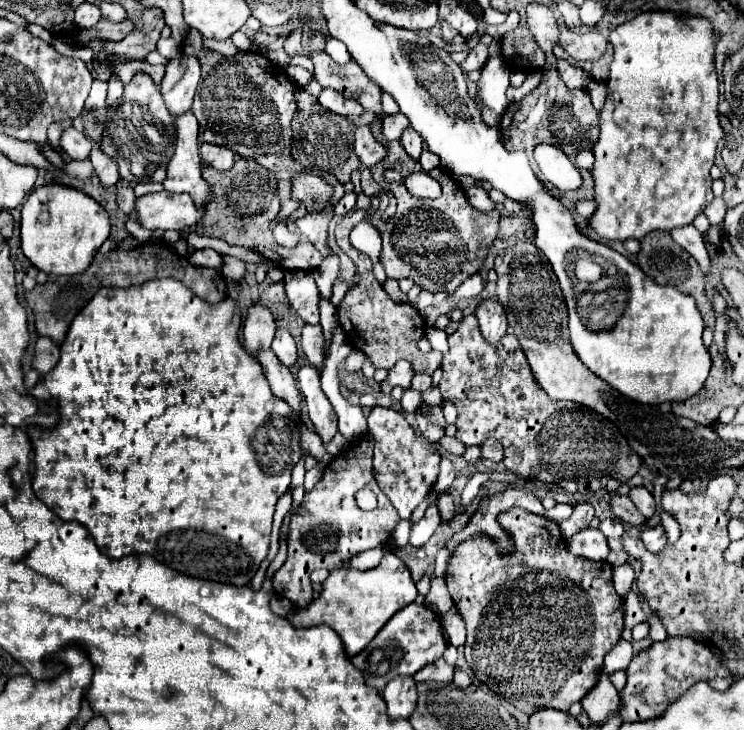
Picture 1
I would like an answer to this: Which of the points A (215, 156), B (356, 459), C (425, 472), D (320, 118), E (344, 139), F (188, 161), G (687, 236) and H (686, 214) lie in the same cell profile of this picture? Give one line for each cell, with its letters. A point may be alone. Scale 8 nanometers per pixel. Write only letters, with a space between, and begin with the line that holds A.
A
B
C
D E
F
G
H

